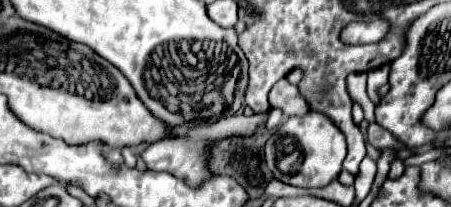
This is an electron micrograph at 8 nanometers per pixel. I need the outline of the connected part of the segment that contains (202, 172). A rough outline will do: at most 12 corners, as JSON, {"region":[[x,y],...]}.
{"region":[[269,110],[223,116],[139,156],[191,188],[215,174],[213,146],[225,138],[255,136]]}

